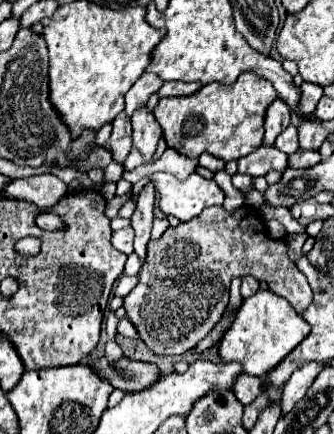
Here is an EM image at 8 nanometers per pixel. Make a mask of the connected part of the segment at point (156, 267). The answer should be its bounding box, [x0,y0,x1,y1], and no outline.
[124,205,312,355]

